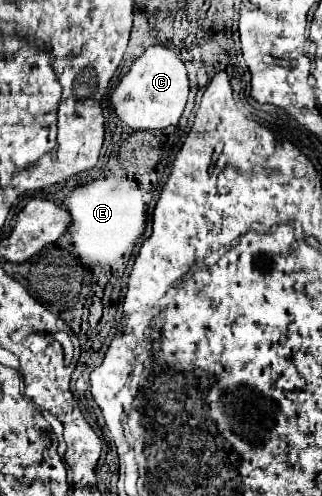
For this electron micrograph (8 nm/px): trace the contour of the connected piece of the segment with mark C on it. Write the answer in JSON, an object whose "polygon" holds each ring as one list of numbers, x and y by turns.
{"polygon":[[153,45,141,57,137,57,117,89,111,93,109,101,117,117,133,131,157,131,177,125,187,103,187,93,189,81,185,63,171,49,163,45]]}

